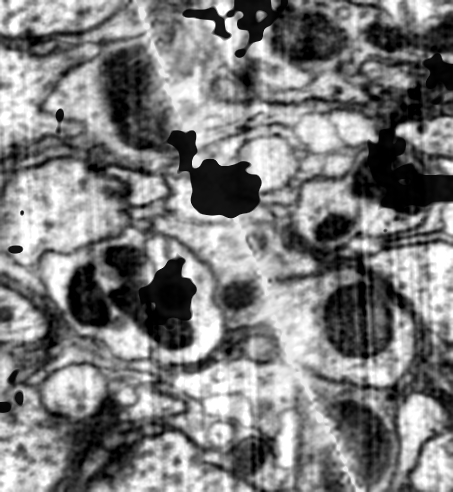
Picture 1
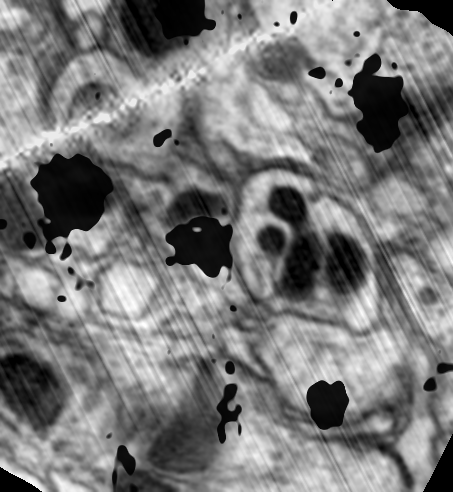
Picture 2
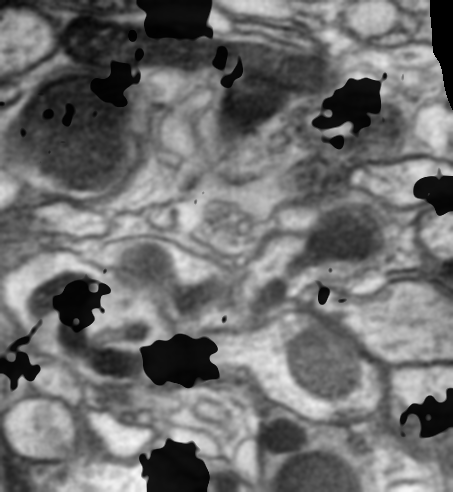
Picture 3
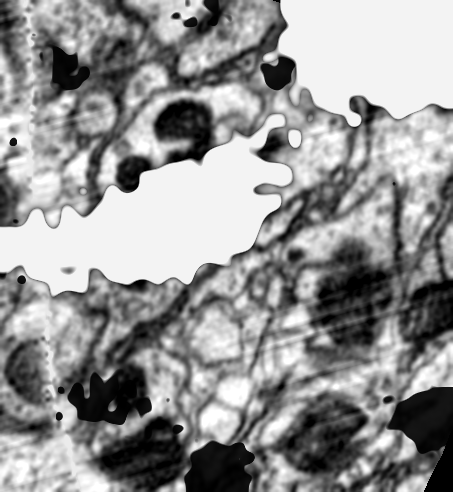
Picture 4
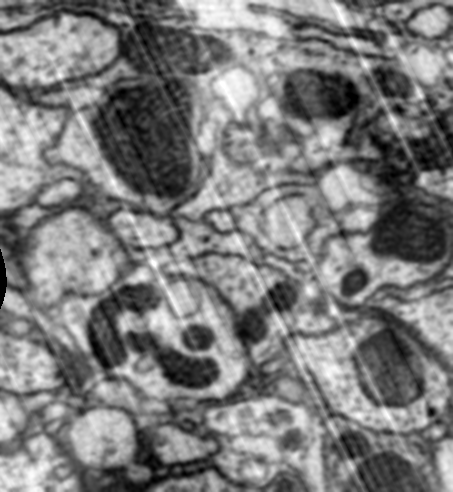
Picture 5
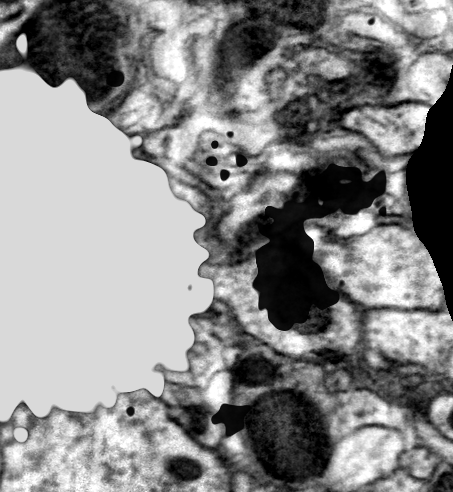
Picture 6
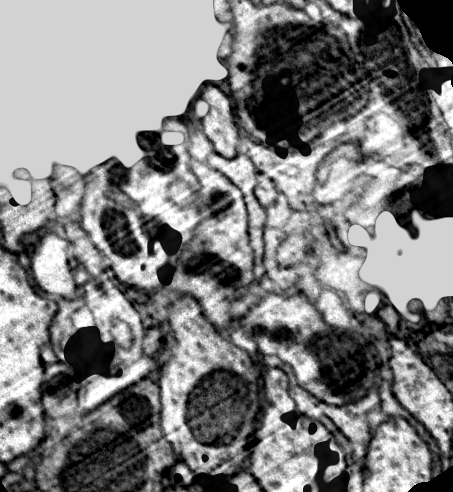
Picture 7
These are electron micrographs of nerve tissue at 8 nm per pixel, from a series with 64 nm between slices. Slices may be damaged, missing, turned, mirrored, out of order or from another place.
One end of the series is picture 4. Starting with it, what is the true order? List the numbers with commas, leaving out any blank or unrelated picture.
4, 2, 1, 5, 7, 3, 6

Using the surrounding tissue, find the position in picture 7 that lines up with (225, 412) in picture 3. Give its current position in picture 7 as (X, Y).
(126, 345)

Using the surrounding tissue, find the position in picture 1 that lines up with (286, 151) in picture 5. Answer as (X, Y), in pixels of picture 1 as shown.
(265, 96)

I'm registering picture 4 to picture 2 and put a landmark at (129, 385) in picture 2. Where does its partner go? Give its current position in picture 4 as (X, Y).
(314, 331)

